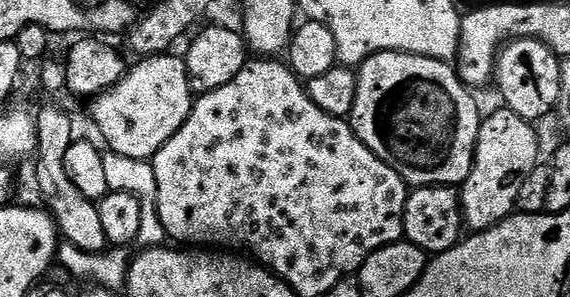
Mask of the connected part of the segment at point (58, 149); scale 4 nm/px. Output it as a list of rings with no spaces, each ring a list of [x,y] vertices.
[[[47,104],[37,113],[35,121],[36,142],[38,144],[37,159],[35,164],[35,184],[39,187],[39,196],[44,200],[46,211],[55,217],[55,225],[59,228],[59,235],[66,243],[83,252],[102,252],[108,247],[105,230],[101,227],[101,214],[99,205],[94,200],[87,200],[73,186],[73,180],[65,170],[65,153],[69,146],[75,143],[77,133],[71,125],[71,116],[62,112],[55,104]]]

